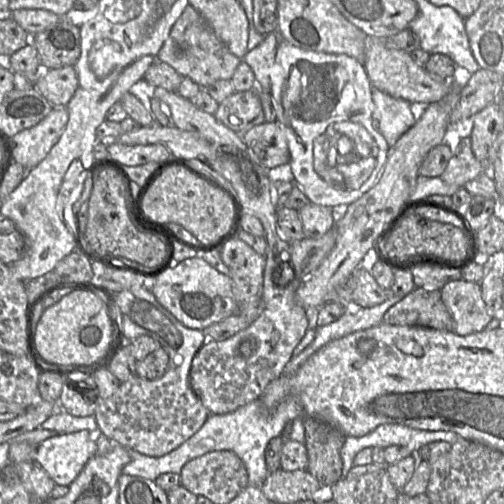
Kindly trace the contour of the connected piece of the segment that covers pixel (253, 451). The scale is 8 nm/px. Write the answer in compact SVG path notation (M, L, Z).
M292 396L285 398L271 413L265 411L261 399L257 399L231 413L210 415L193 436L164 456L150 457L127 448L131 460L123 468L122 473L155 481L164 473L180 474L186 463L209 452L232 451L244 462L249 485L262 487L269 475L265 462L266 446L272 438L281 436L284 426L296 418L304 418L298 398Z

